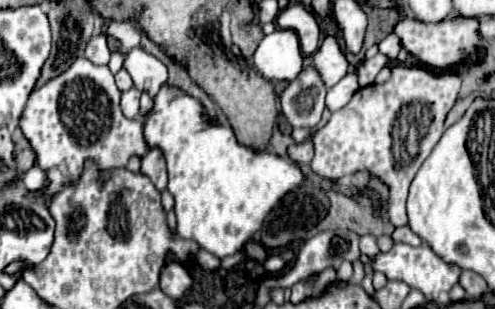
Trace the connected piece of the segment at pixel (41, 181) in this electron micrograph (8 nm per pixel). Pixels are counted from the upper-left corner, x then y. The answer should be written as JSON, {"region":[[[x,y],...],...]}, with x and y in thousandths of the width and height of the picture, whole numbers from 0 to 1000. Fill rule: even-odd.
{"region":[[[73,537],[73,544],[61,544],[61,550],[48,563],[48,595],[53,595],[57,615],[81,615],[81,608],[89,608],[89,602],[97,595],[97,583],[93,583],[89,557]]]}

